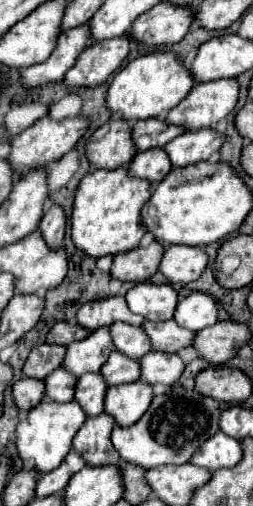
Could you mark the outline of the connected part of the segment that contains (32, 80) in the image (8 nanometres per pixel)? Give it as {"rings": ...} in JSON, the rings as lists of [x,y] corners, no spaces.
{"rings":[[[89,24],[65,30],[51,58],[21,70],[21,82],[25,86],[41,86],[47,82],[63,80],[65,72],[75,64],[75,58],[85,50],[85,46],[89,46],[89,40],[91,40]]]}

